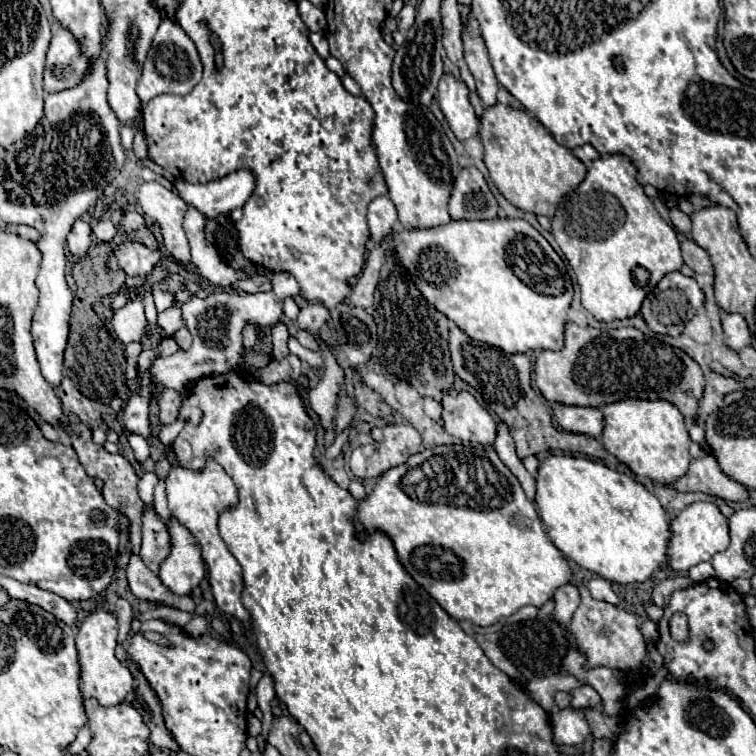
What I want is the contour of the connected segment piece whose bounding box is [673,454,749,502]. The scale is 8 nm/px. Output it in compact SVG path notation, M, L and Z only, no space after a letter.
M713 454L691 460L689 472L673 484L679 492L705 492L727 502L745 502L749 500L749 488L729 478Z

